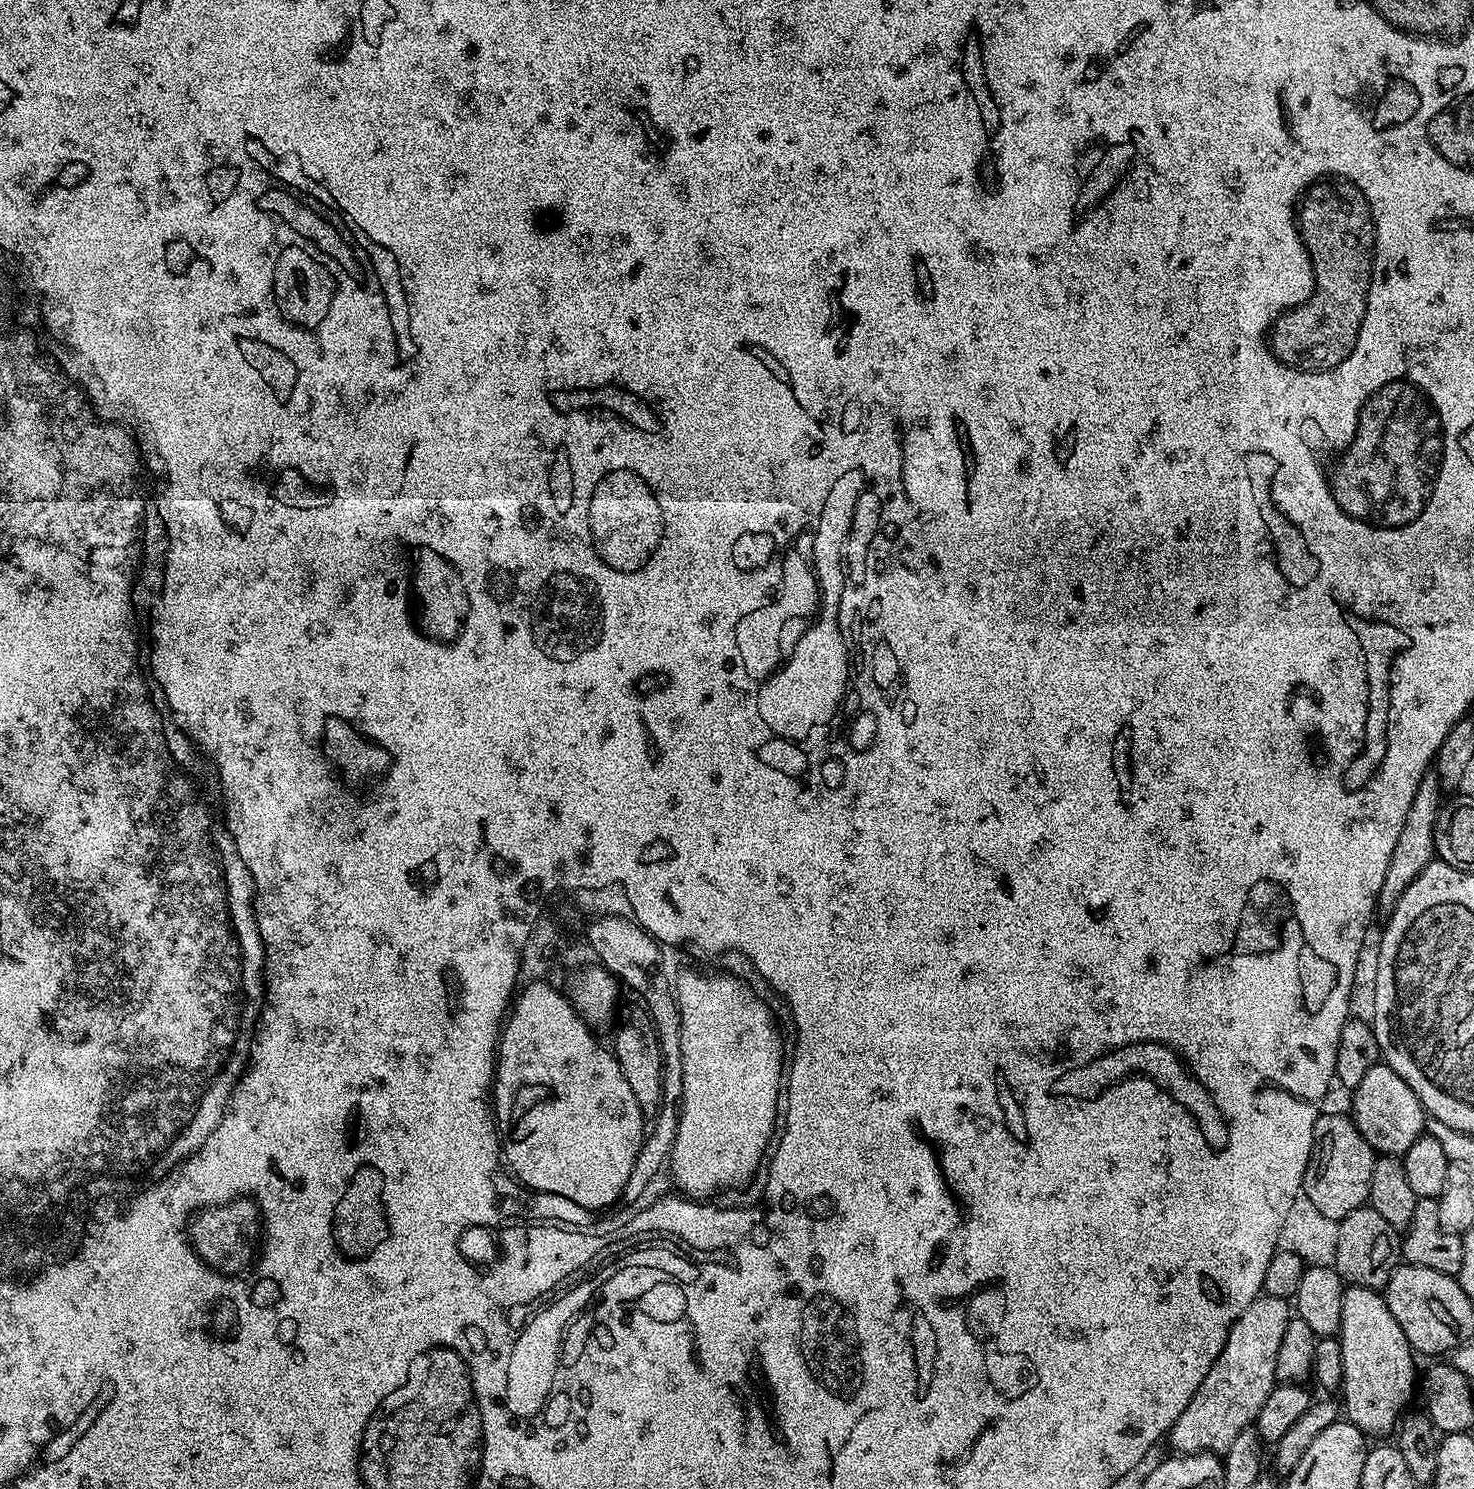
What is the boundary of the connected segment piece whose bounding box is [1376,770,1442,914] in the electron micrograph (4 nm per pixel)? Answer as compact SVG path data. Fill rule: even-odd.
M1428 771L1418 782L1418 794L1414 794L1414 802L1410 802L1410 810L1406 810L1406 822L1402 822L1402 830L1398 833L1398 843L1394 845L1394 854L1390 854L1390 866L1386 866L1386 878L1382 878L1382 890L1376 895L1377 909L1384 914L1391 914L1394 906L1398 906L1398 898L1406 894L1406 886L1426 870L1433 860L1437 859L1434 830L1436 816L1442 807L1442 789L1440 778L1435 771Z

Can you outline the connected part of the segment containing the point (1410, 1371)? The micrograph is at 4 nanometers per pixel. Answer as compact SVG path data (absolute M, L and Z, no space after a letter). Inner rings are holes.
M1348 1286L1344 1289L1342 1298L1342 1322L1338 1339L1342 1346L1342 1368L1344 1370L1344 1392L1343 1411L1347 1419L1359 1426L1361 1432L1380 1436L1383 1432L1390 1433L1399 1425L1401 1417L1404 1416L1407 1404L1412 1400L1412 1391L1418 1388L1418 1372L1416 1376L1416 1360L1410 1342L1406 1334L1402 1334L1402 1326L1390 1314L1388 1301L1377 1289L1357 1288Z

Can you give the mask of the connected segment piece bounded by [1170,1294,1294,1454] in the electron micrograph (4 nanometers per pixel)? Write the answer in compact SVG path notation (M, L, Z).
M1261 1294L1233 1322L1222 1354L1210 1366L1210 1374L1202 1378L1202 1386L1190 1398L1190 1406L1182 1410L1178 1422L1174 1422L1170 1441L1177 1453L1215 1452L1224 1454L1234 1438L1253 1427L1262 1402L1270 1398L1278 1381L1276 1363L1278 1346L1282 1346L1282 1334L1293 1319L1294 1312L1288 1300Z

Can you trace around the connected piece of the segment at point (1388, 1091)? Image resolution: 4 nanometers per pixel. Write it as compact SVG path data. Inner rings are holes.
M1381 1062L1370 1066L1370 1071L1362 1077L1362 1082L1358 1082L1358 1086L1351 1089L1350 1096L1352 1120L1373 1152L1403 1157L1404 1152L1414 1146L1417 1138L1425 1135L1426 1113L1422 1102L1414 1094L1414 1090L1410 1090L1410 1086L1406 1086L1406 1082L1398 1078L1390 1065Z

